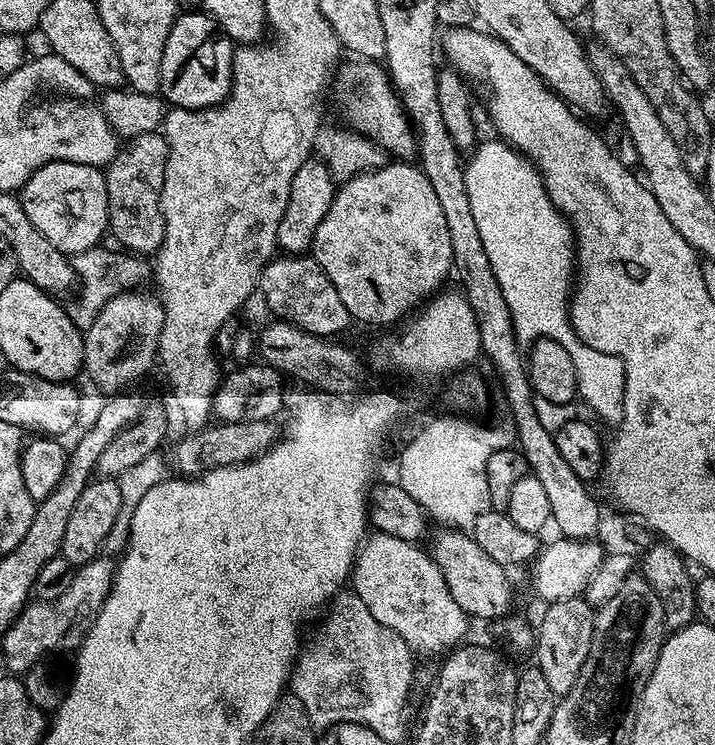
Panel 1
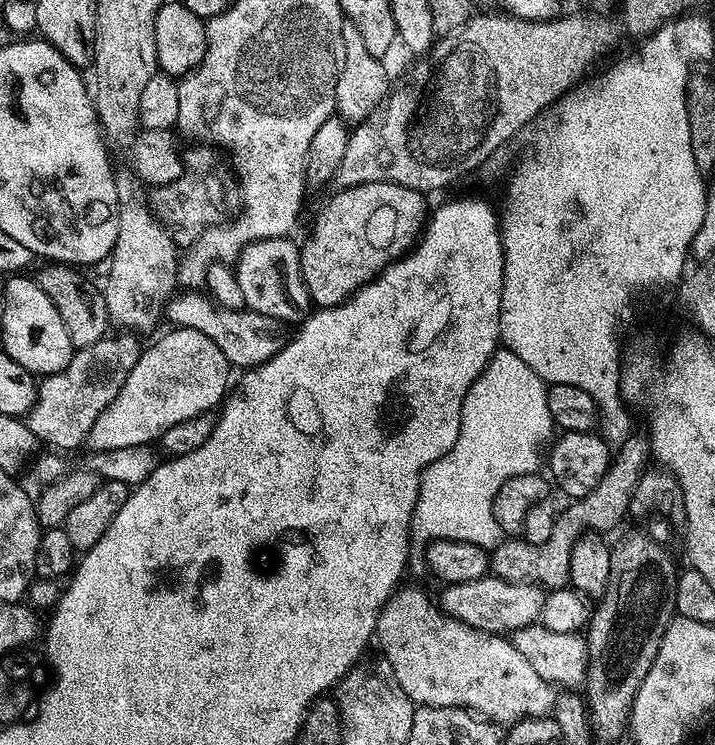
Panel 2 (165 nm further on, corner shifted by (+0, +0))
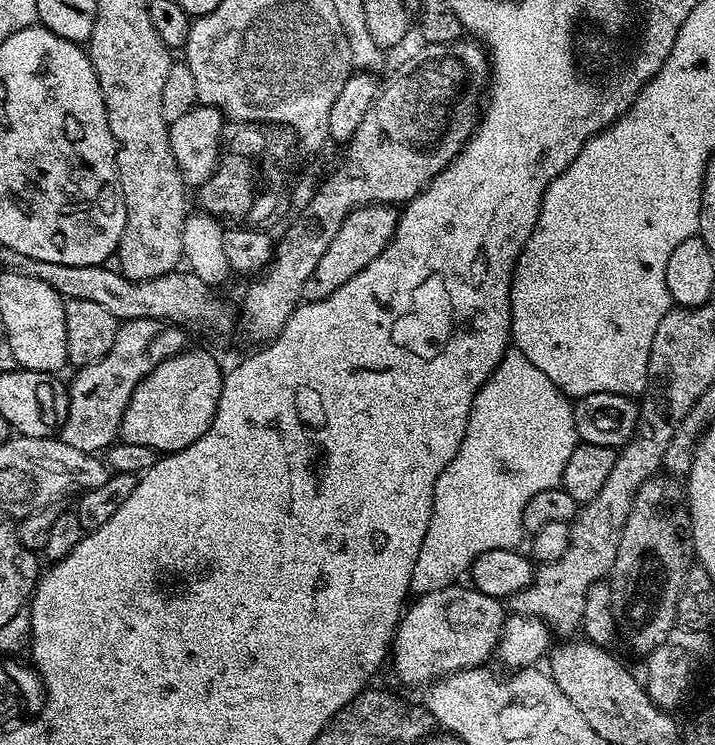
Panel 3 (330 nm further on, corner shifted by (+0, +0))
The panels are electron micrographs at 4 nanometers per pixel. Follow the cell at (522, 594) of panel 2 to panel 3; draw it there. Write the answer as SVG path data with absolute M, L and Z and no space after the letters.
M449 586L427 592L426 595L415 601L417 604L409 603L406 611L401 615L400 622L396 626L396 634L392 637L390 645L390 664L392 660L393 666L396 667L396 676L402 683L425 683L424 685L427 685L439 677L448 675L449 672L458 672L461 668L481 667L485 663L484 659L495 653L504 629L505 605L492 596L482 594L477 588L471 586L456 587Z

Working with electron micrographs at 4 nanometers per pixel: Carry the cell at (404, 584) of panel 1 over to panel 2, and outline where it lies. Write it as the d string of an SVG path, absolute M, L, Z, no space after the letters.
M403 588L394 591L381 608L374 640L375 643L380 643L380 648L384 651L381 652L383 659L390 662L394 678L398 678L398 686L406 690L413 705L472 709L500 726L508 726L530 716L551 713L553 685L538 678L534 666L530 666L530 662L526 662L526 658L522 658L522 654L514 650L511 639L464 624L463 621L443 611L439 603L433 597L431 600L420 588Z

